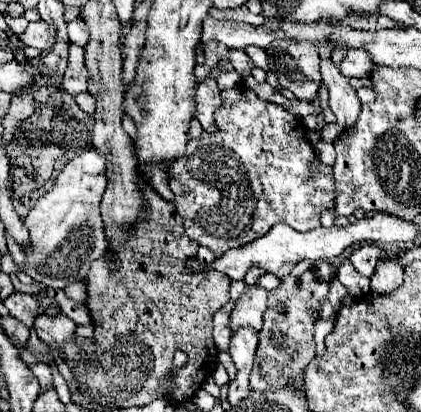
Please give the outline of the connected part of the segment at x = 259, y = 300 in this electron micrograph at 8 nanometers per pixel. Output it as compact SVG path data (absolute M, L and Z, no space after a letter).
M250 285L248 291L236 301L234 311L230 313L232 333L242 327L252 327L256 333L262 329L262 313L266 311L266 289Z

